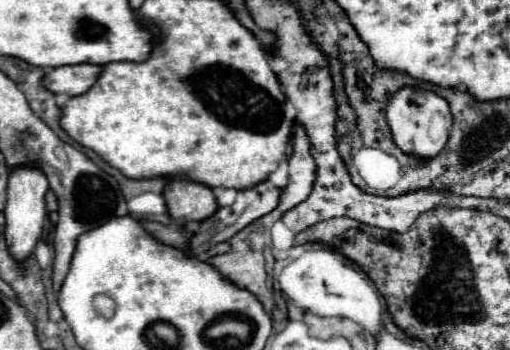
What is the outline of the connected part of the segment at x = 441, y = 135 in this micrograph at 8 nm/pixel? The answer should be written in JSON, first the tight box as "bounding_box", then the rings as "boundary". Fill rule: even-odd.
{"bounding_box":[386,87,452,161],"boundary":[[[412,87],[400,89],[390,99],[386,107],[386,121],[388,121],[392,139],[398,145],[398,149],[420,161],[434,159],[444,149],[448,135],[450,135],[450,127],[452,127],[452,115],[450,115],[448,103],[432,91],[416,95]]]}

